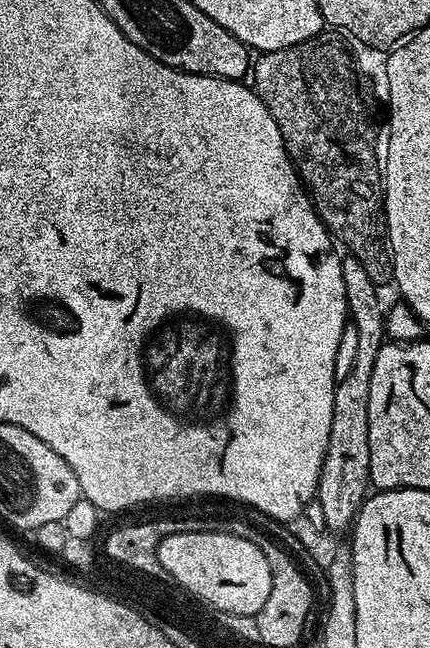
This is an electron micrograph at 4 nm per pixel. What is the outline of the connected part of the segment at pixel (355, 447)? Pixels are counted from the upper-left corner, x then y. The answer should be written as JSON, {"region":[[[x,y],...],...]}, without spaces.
{"region":[[[345,255],[339,261],[342,266],[342,286],[344,287],[344,303],[347,319],[358,326],[358,354],[354,357],[354,366],[346,378],[337,380],[334,390],[334,414],[328,416],[327,450],[319,465],[319,486],[316,489],[316,503],[322,506],[323,522],[328,530],[347,531],[355,521],[361,505],[367,499],[371,480],[370,468],[370,374],[374,374],[374,358],[378,358],[378,350],[386,343],[386,312],[380,309],[378,285],[366,274],[358,258]]]}

